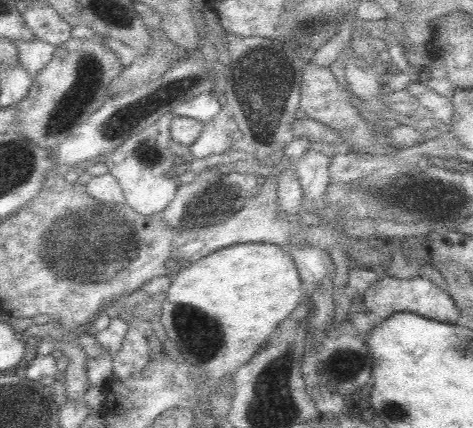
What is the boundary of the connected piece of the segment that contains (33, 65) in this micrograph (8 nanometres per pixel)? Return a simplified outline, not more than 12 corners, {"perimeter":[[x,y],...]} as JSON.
{"perimeter":[[16,41],[20,65],[30,75],[44,69],[58,47]]}

